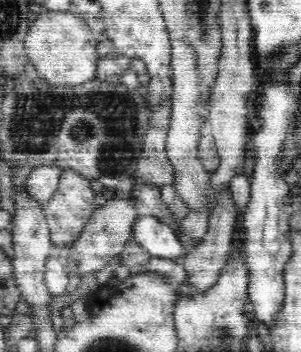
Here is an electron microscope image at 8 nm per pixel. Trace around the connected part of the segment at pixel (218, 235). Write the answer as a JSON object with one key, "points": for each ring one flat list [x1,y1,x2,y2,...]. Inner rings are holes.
{"points":[[230,197,222,200,222,206,213,210,210,217,210,228,208,228,208,234,200,240,191,252,188,252,184,258,182,258,182,266,186,271,186,284,190,284,192,288,196,288,198,293,206,294,210,292,219,283,221,274,228,260,228,254,230,254,230,244,233,242,233,231,235,230,235,218,234,218,234,204]]}

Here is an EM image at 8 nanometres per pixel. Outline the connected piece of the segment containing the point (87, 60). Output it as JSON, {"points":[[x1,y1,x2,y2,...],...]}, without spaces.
{"points":[[42,10,30,25,25,38,29,62,38,70,39,76,50,84,82,84,95,78,97,68,97,38,90,25,80,16,68,11]]}

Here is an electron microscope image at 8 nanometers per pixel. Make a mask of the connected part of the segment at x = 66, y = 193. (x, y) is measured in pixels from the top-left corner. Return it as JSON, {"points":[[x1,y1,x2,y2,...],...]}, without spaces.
{"points":[[67,169,61,172,57,181,56,193,46,204,44,210,44,218,54,244,70,244,82,233,86,222,98,208,94,204,95,194,90,186,90,181,77,171]]}

